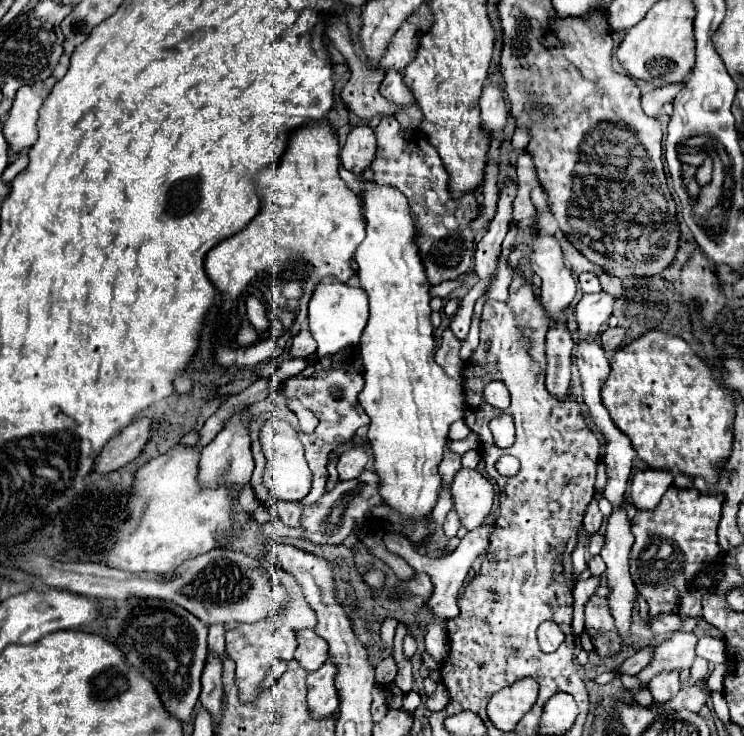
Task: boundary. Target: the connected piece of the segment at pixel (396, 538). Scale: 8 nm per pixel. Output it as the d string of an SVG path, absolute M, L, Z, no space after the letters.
M494 520L494 522L484 522L484 526L478 526L476 530L470 530L470 532L462 538L460 546L458 546L452 554L448 554L446 558L422 556L422 554L418 554L418 552L412 548L412 544L410 544L404 536L400 536L400 534L384 534L382 542L384 542L384 546L386 546L392 554L402 556L416 572L426 572L426 574L432 578L434 594L432 594L432 598L428 600L428 604L422 606L422 612L420 612L418 618L416 618L418 624L426 626L426 622L428 622L428 618L426 618L426 614L424 614L426 610L430 610L432 614L442 616L442 618L456 618L456 616L458 616L458 596L460 596L460 588L464 586L464 580L466 580L466 576L468 576L468 572L470 572L474 560L480 558L482 554L486 554L488 546L490 546L490 534L494 532L494 526L496 526L496 520Z

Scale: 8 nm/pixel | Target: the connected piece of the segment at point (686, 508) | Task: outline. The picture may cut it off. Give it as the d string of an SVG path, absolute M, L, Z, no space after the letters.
M694 484L680 492L672 486L652 512L638 512L632 518L636 540L630 550L630 572L638 594L648 602L652 618L678 614L686 620L702 612L702 596L712 588L694 586L694 578L724 558L716 536L722 502L722 494L698 494Z

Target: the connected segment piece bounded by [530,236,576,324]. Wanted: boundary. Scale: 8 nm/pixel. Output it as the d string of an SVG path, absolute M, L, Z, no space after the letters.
M538 236L532 244L530 262L534 272L542 278L540 306L550 316L550 324L558 322L558 316L570 308L576 296L576 282L562 262L560 246L550 236Z

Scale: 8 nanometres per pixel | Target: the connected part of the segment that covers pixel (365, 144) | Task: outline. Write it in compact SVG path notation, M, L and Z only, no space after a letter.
M358 124L346 138L346 144L340 150L340 162L346 170L362 174L366 166L372 164L376 152L376 138L368 124Z

